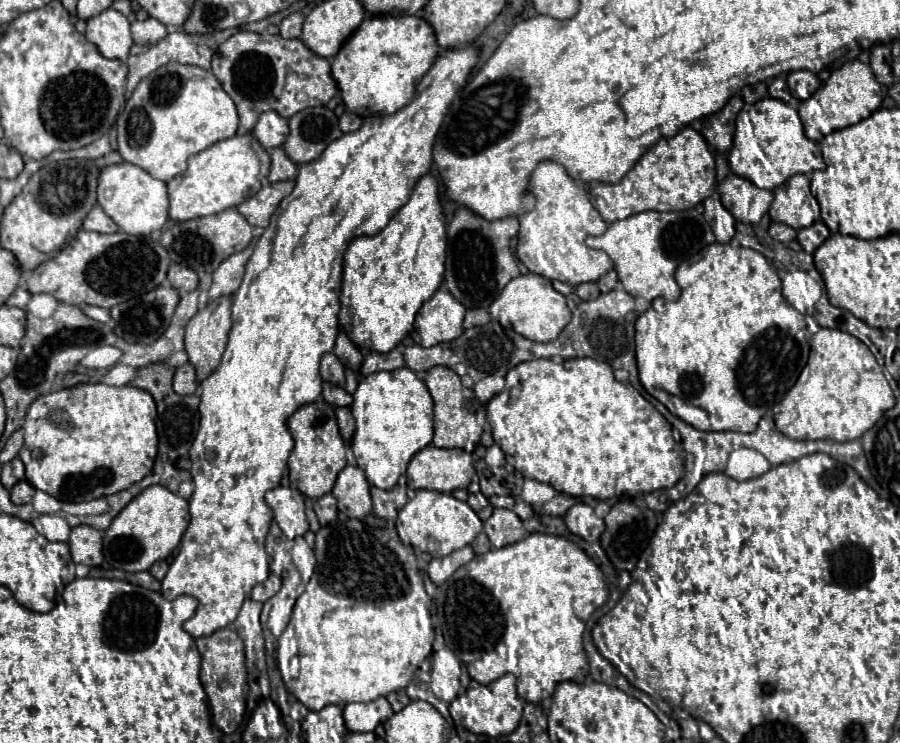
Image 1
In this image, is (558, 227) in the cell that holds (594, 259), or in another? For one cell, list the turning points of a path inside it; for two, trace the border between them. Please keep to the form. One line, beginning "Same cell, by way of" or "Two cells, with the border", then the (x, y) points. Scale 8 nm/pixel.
Same cell, by way of (585, 261)

